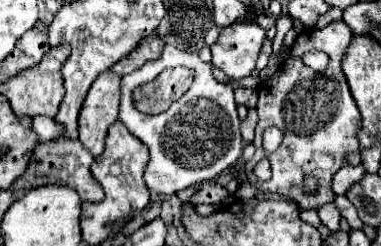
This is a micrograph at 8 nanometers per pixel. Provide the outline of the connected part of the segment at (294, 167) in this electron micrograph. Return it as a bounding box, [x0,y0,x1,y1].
[238,21,362,209]

